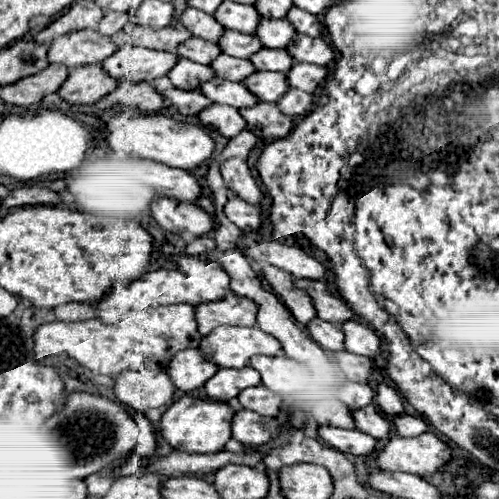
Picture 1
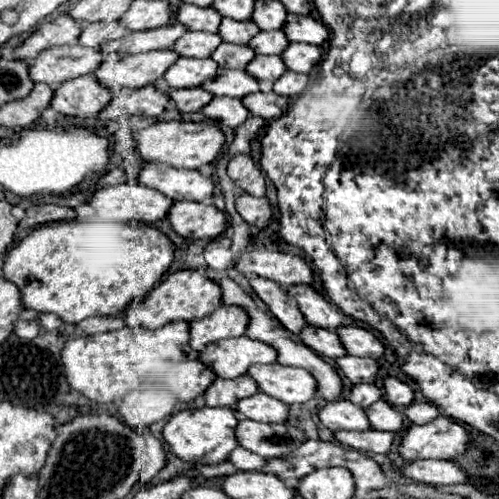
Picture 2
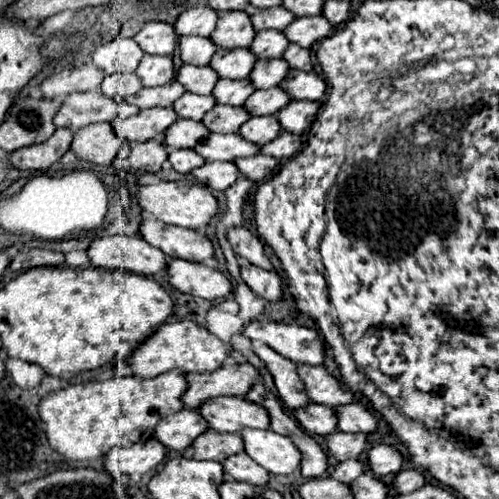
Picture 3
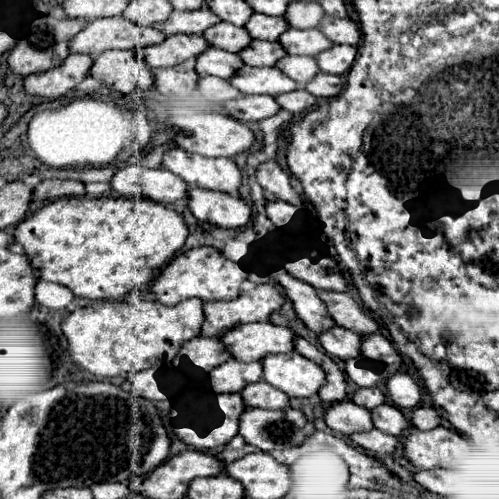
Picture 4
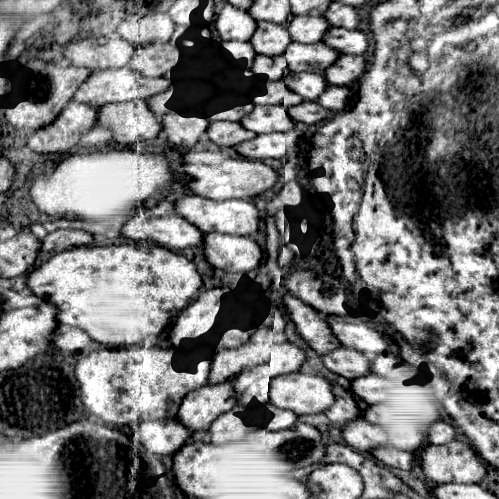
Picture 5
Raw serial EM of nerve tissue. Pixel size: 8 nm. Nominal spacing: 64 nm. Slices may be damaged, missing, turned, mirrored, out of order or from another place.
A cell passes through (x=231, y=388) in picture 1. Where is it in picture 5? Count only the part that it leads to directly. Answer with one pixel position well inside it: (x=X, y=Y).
(x=236, y=425)

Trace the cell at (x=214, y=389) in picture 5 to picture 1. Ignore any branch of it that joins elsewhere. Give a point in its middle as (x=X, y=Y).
(x=188, y=370)

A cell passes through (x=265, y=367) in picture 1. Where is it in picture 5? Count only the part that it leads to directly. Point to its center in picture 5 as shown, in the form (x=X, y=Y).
(x=307, y=394)

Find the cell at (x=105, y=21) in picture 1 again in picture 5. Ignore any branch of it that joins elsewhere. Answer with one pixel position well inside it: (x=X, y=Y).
(x=152, y=60)

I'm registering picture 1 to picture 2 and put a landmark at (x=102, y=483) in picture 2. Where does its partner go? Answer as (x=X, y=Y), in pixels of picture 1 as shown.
(x=94, y=453)

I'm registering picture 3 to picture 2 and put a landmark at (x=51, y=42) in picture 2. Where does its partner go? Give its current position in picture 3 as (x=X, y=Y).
(x=72, y=89)

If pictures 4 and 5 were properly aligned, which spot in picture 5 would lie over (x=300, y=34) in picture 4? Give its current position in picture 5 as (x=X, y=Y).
(x=296, y=51)

